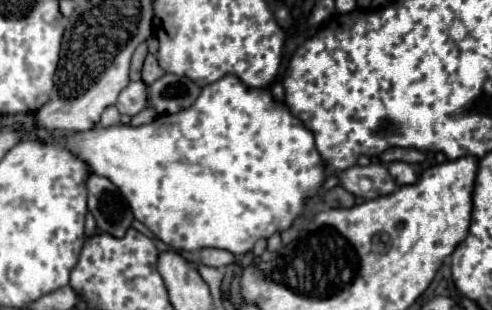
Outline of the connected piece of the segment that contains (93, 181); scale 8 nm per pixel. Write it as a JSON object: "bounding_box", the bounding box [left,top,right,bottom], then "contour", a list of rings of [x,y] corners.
{"bounding_box":[87,174,133,236],"contour":[[[91,174],[87,180],[89,212],[93,214],[99,232],[111,236],[125,236],[133,222],[133,212],[117,186],[103,176]]]}

